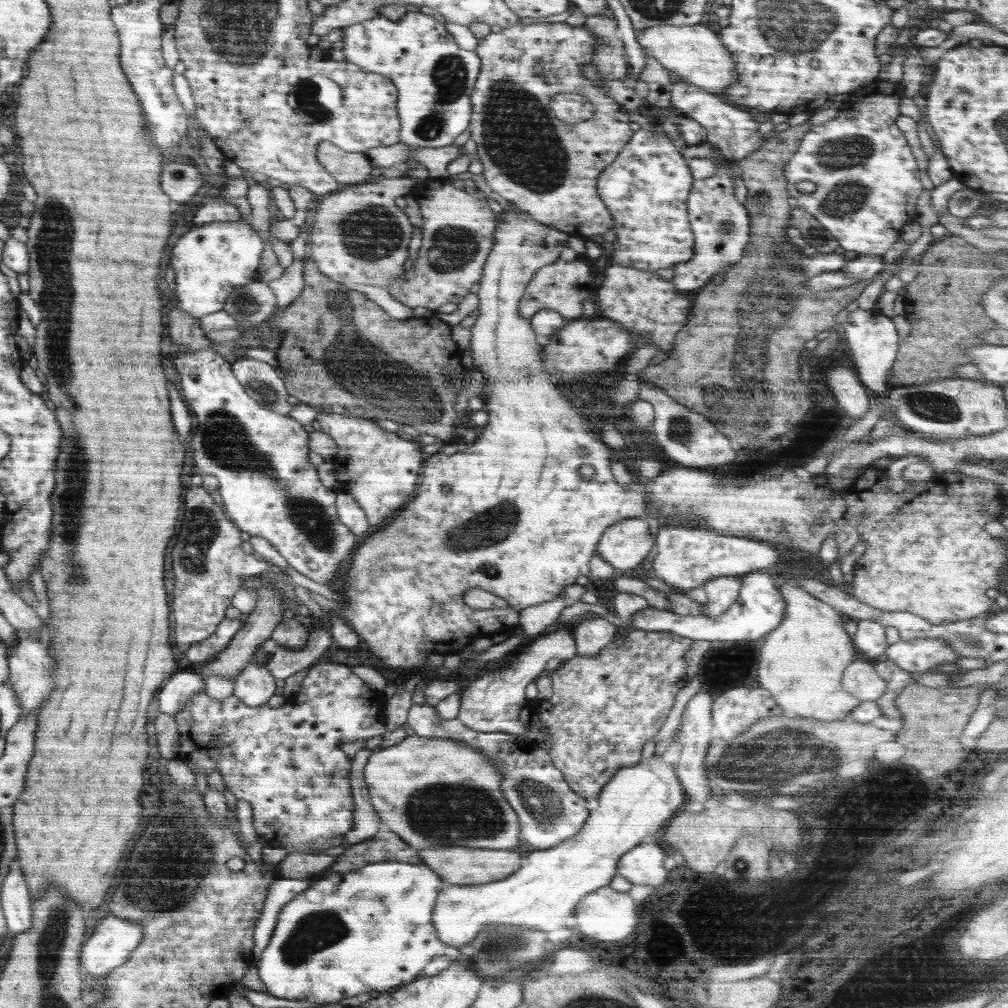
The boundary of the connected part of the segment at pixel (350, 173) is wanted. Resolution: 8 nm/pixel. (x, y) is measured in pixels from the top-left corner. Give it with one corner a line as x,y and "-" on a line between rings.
326,140
316,146
316,159
340,186
364,183
366,178
374,178
370,174
377,170
365,153
345,151

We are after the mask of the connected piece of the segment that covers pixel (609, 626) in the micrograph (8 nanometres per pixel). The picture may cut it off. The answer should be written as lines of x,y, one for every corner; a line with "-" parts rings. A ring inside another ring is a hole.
602,616
591,620
580,619
571,629
580,656
598,656
600,650
612,646
618,633
616,626

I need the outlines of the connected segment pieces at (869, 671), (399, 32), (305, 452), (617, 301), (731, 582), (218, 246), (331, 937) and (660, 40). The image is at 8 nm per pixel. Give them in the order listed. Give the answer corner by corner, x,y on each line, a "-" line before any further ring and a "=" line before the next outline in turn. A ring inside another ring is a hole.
858,659
844,668
842,686
861,701
878,700
886,692
886,680
878,675
873,663
=
420,11
418,12
408,12
398,21
392,21
386,18
386,16
378,16
372,18
372,20
364,20
364,22
352,24
352,26
346,26
342,28
343,32
343,52
345,54
345,60
356,64
358,67
362,68
364,71
375,72
379,75
385,76
390,79
394,86
397,88
398,100
396,103
396,108
398,112
398,118
400,122
400,140
404,146
416,150
416,148
442,148
448,145
452,145
455,138
458,138
462,132
469,128
471,116
472,116
472,103
471,94
474,92
474,86
478,74
480,74
482,65
480,57
475,53
475,51
464,50
454,42
453,36
446,30
446,21
438,21
433,16
424,14
=
210,348
198,350
198,352
178,352
172,353
172,360
176,364
176,368
180,373
180,386
182,387
181,397
188,403
188,406
192,408
196,418
198,419
198,426
195,432
192,433
191,443
194,450
194,464
196,468
200,470
201,474
214,475
219,482
219,492
221,494
224,509
227,518
234,523
241,531
248,532
250,535
262,536
265,540
270,542
270,545
283,556
287,564
300,574
316,581
316,583
330,586
332,589
339,588
342,582
334,582
338,579
338,570
340,565
348,564
350,558
352,558
355,549
358,546
356,536
352,534
348,526
342,524
338,518
338,513
335,505
336,490
324,487
318,478
318,470
309,461
309,454
311,450
308,448
308,436
309,432
304,429
304,425
294,420
290,415
280,415
276,412
270,411
266,407
258,405
254,400
248,397
248,394
244,392
240,382
231,369
231,363
226,361
218,352
212,351
=
609,264
607,268
600,274
595,273
596,282
598,285
596,291
597,312
602,317
610,317
611,320
625,326
629,331
633,330
640,336
648,336
651,342
657,348
658,352
672,352
674,349
674,338
681,329
687,325
687,320
690,318
692,308
692,295
680,294
676,292
673,283
670,280
664,280
660,276
656,276
653,272
638,271
634,268
621,266
618,264
=
716,576
706,580
706,584
702,584
705,590
708,602
706,602
706,617
716,618
720,614
724,614
738,596
741,588
741,578
734,576
=
210,222
193,226
170,249
169,268
175,275
175,298
179,308
197,317
223,309
226,298
238,286
258,280
257,269
264,240
249,222
=
382,861
374,864
364,865
362,868
354,869
351,872
346,873
330,873
326,879
318,879
314,882
313,886
300,892
288,902
284,904
284,908
278,914
278,922
276,922
276,928
260,956
260,962
258,962
259,976
266,985
267,993
276,996
276,998
284,998
288,1000
308,1001
318,1004
332,1004
340,1002
342,998
350,998
350,996
358,996
362,992
386,992
392,988
402,987
408,984
412,980
418,979
423,975
423,968
426,966
432,958
436,956
456,956
459,947
455,947
443,943
438,938
436,933
436,927
432,925
432,912
434,904
436,902
438,894
444,890
445,883
441,880
440,876
424,863
422,864
410,864
400,861
=
706,22
690,26
659,26
638,32
636,40
657,62
670,72
707,91
720,93
738,78
737,64
726,49
715,26

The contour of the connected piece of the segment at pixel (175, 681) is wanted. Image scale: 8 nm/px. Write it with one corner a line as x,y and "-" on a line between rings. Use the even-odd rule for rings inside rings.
177,669
158,694
160,712
176,716
176,713
180,713
180,709
186,705
186,701
190,701
198,691
205,688
204,683
200,673
188,670
178,672

